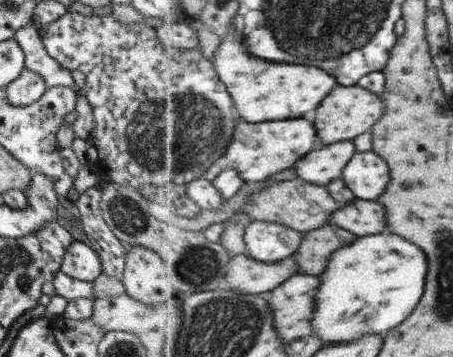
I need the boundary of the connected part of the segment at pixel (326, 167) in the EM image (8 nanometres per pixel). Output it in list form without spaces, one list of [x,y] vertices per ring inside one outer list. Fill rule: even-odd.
[[[340,142],[326,146],[322,150],[314,150],[302,160],[296,162],[296,172],[302,180],[308,180],[312,184],[328,186],[332,180],[340,178],[346,164],[356,154],[356,146],[352,142]]]

